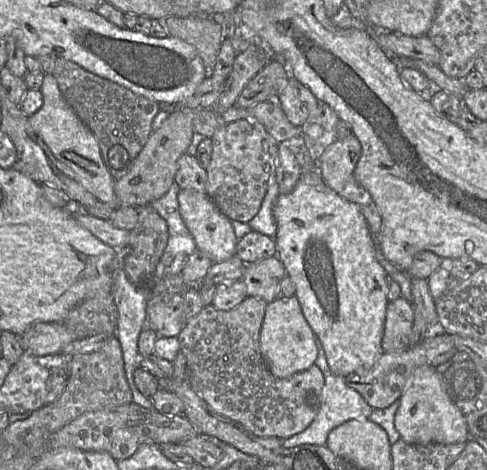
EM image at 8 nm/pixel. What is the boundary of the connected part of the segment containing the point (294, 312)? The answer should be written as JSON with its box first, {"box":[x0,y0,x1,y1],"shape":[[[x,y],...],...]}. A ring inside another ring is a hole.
{"box":[260,295,317,378],"shape":[[[295,295],[275,299],[266,306],[260,331],[260,352],[268,370],[277,378],[289,378],[309,369],[317,359],[314,332]]]}

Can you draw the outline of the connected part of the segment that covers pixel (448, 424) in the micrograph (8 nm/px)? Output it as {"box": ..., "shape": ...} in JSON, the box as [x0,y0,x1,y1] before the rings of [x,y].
{"box":[395,366,471,444],"shape":[[[420,366],[408,379],[395,414],[395,428],[408,444],[454,444],[471,439],[466,420],[448,396],[442,376],[433,366]]]}

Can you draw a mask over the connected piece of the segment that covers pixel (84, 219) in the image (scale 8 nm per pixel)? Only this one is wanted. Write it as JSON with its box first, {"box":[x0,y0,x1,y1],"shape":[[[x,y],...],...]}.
{"box":[74,212,130,248],"shape":[[[86,212],[74,213],[78,223],[103,243],[116,248],[129,245],[130,231],[116,228],[110,220],[100,219]]]}

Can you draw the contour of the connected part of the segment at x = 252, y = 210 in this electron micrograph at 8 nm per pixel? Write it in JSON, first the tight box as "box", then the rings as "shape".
{"box":[206,118,279,223],"shape":[[[243,118],[225,123],[214,132],[210,140],[212,154],[211,161],[206,168],[206,194],[231,221],[248,223],[258,213],[268,188],[269,179],[276,173],[279,143],[255,118]]]}

